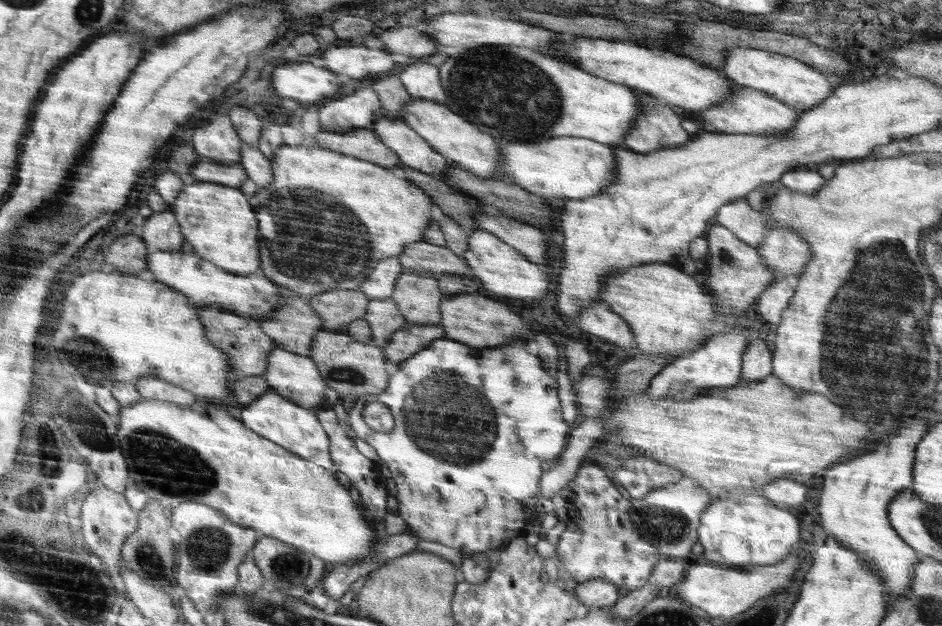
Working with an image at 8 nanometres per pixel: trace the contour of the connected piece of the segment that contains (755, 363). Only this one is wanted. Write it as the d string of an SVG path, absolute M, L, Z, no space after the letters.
M770 339L749 342L742 359L741 382L754 384L772 375L772 352Z

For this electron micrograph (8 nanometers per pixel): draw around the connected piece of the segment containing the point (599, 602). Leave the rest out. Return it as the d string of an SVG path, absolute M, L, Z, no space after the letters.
M602 578L580 583L574 589L574 596L585 606L591 608L609 608L619 601L619 589Z

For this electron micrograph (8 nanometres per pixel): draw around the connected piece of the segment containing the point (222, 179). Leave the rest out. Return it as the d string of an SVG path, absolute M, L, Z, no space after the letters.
M200 159L192 168L191 176L200 182L210 182L239 188L248 179L246 169L238 163L216 163Z

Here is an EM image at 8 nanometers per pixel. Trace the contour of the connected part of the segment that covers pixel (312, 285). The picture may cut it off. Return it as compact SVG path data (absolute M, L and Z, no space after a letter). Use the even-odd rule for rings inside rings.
M280 146L278 152L270 158L272 163L272 173L274 179L268 187L260 187L256 194L247 197L250 205L253 206L254 214L259 222L258 246L260 248L260 260L264 264L264 274L268 279L274 280L276 284L288 286L290 290L298 294L317 295L328 292L329 290L354 290L368 278L371 270L385 257L397 257L404 252L404 246L412 242L424 241L424 230L430 226L432 219L432 197L417 188L412 182L402 178L396 178L390 169L378 166L373 162L362 160L350 155L340 154L338 151L328 150L322 147L308 148L306 146Z

